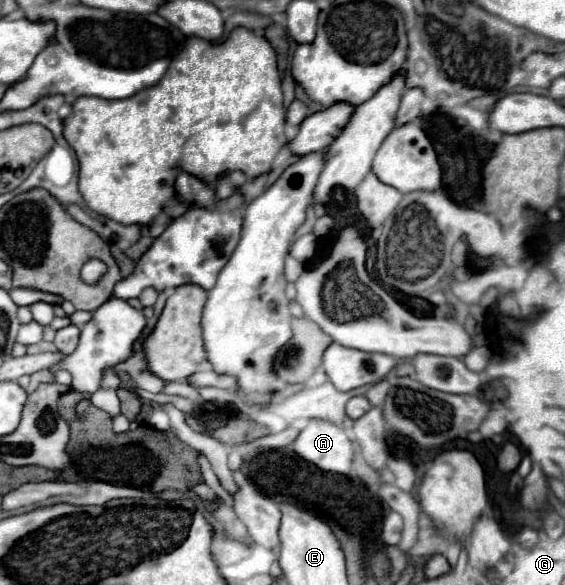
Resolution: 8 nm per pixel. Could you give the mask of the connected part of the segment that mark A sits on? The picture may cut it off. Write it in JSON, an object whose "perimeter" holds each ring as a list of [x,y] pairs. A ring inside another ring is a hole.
{"perimeter":[[[323,419],[309,421],[295,439],[293,451],[319,469],[341,475],[349,473],[353,461],[353,443],[345,435],[343,427]]]}

